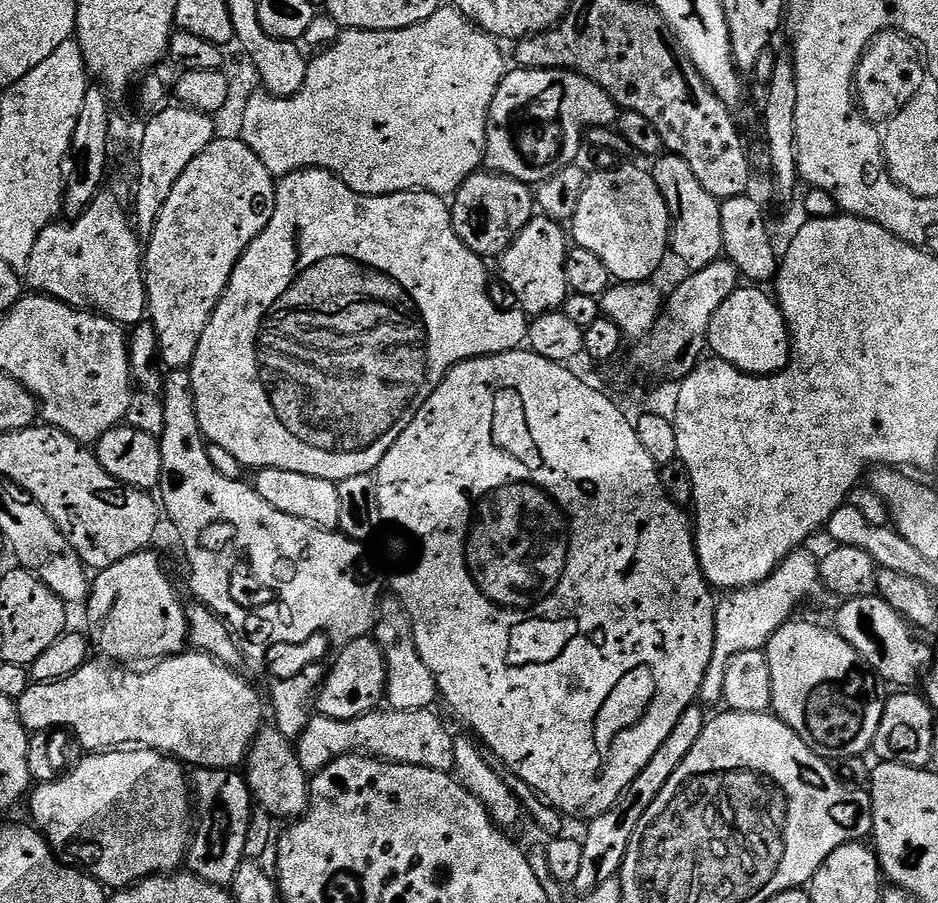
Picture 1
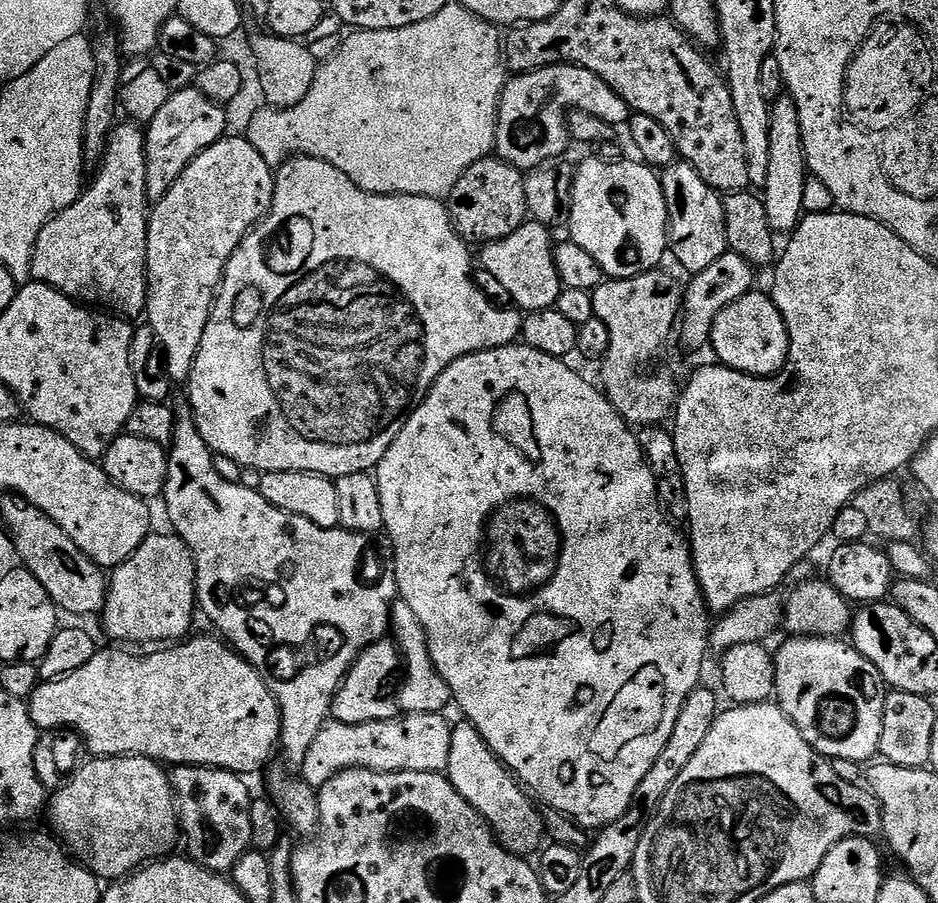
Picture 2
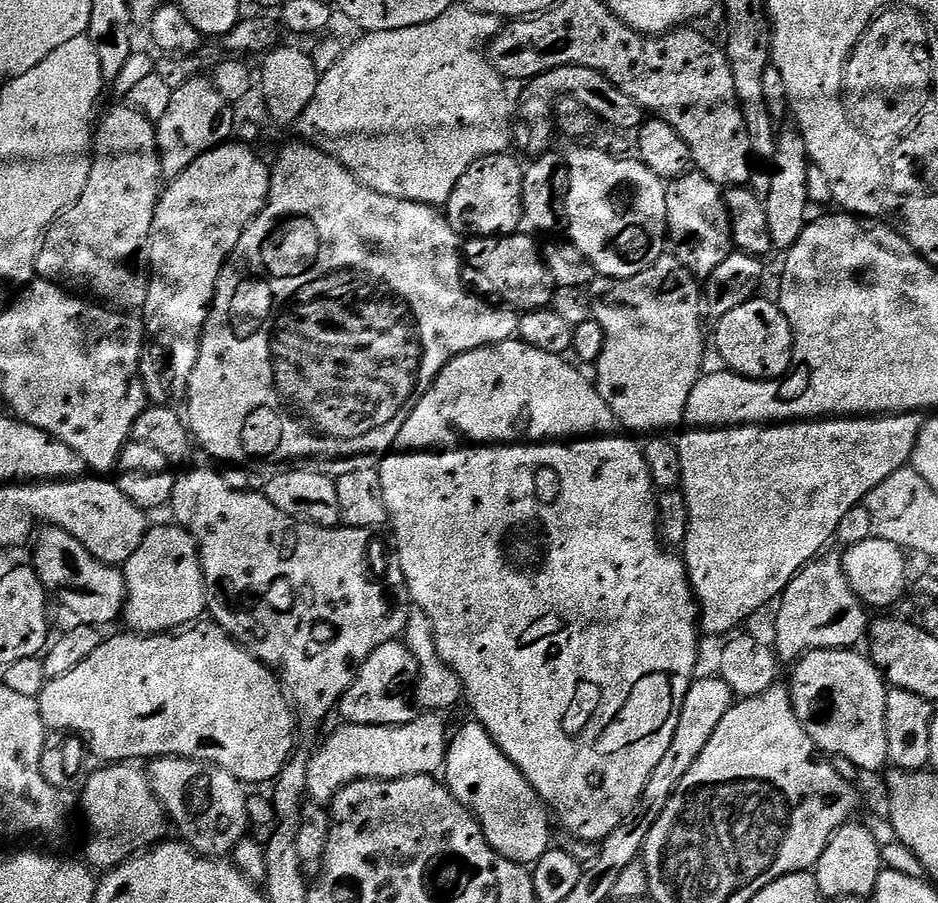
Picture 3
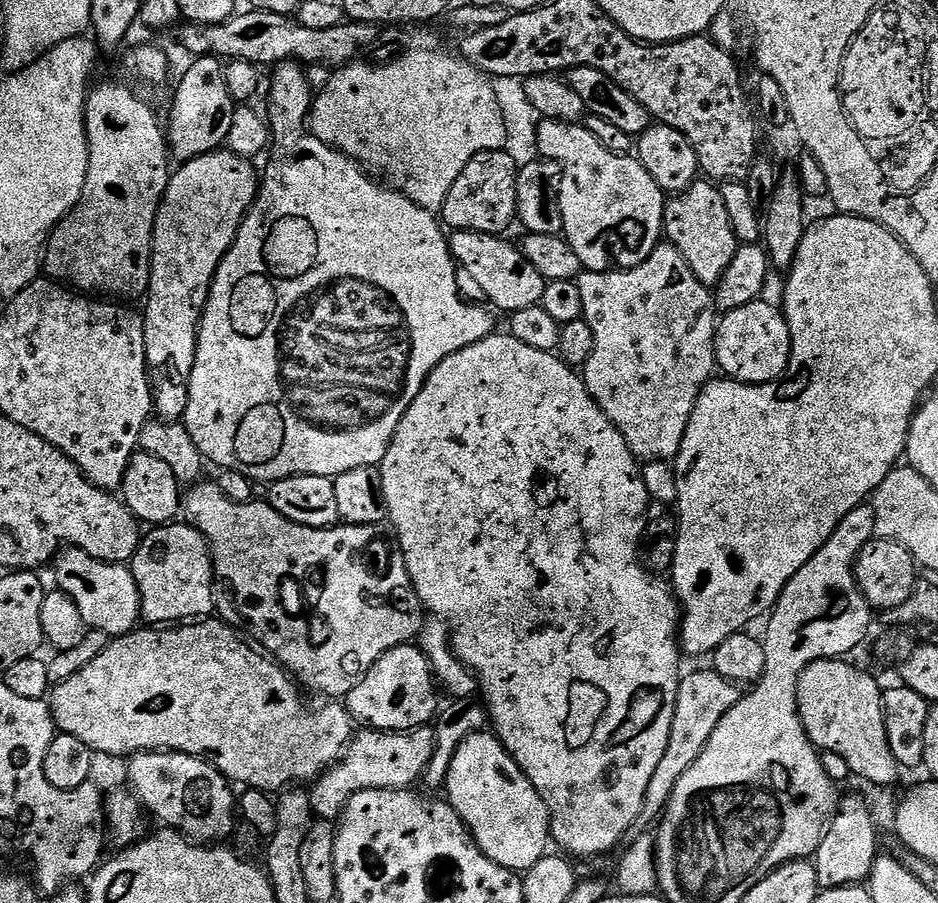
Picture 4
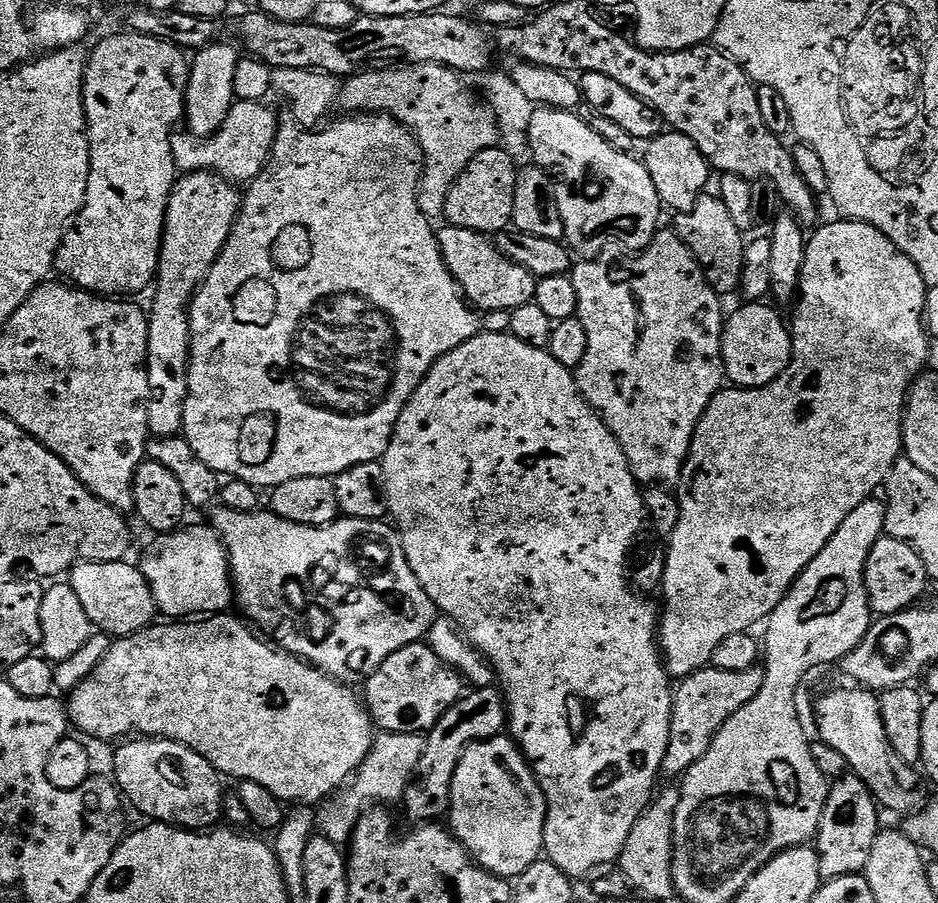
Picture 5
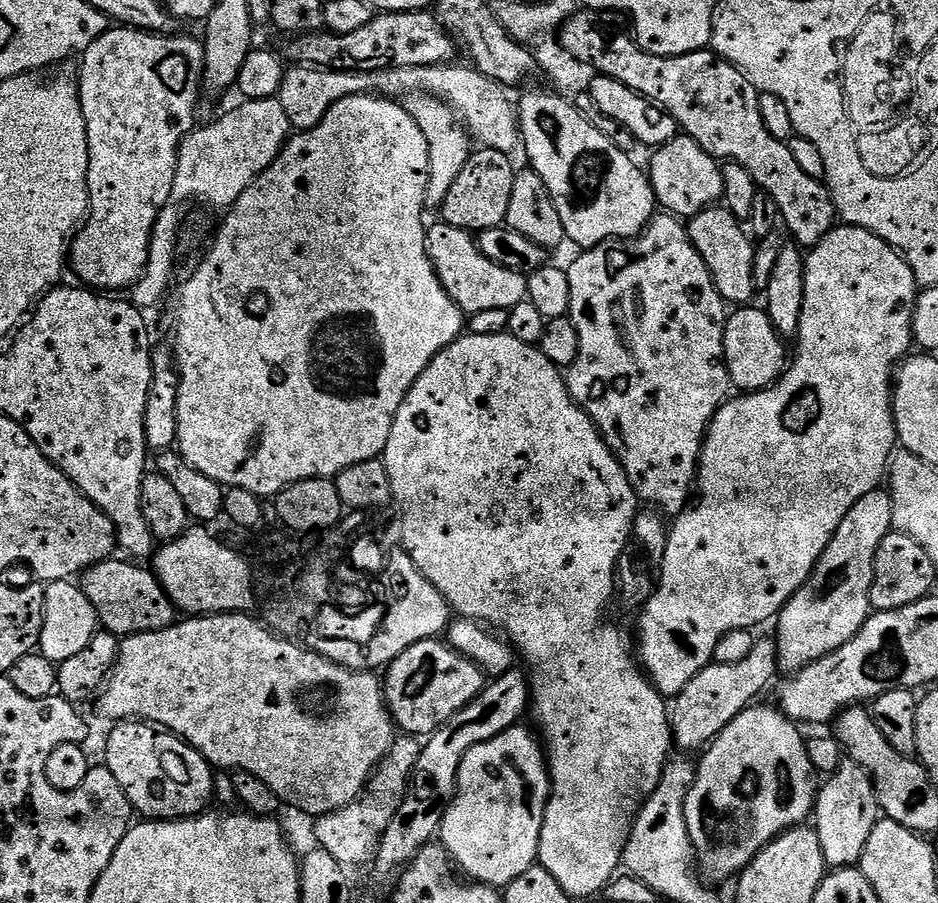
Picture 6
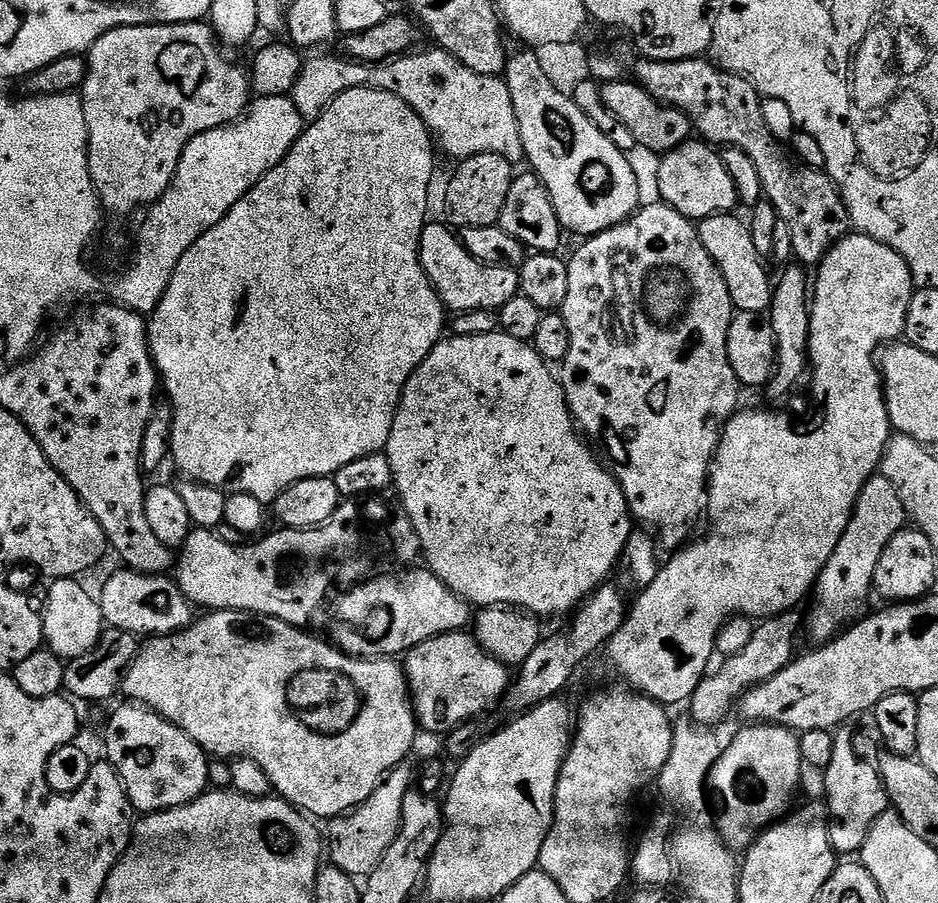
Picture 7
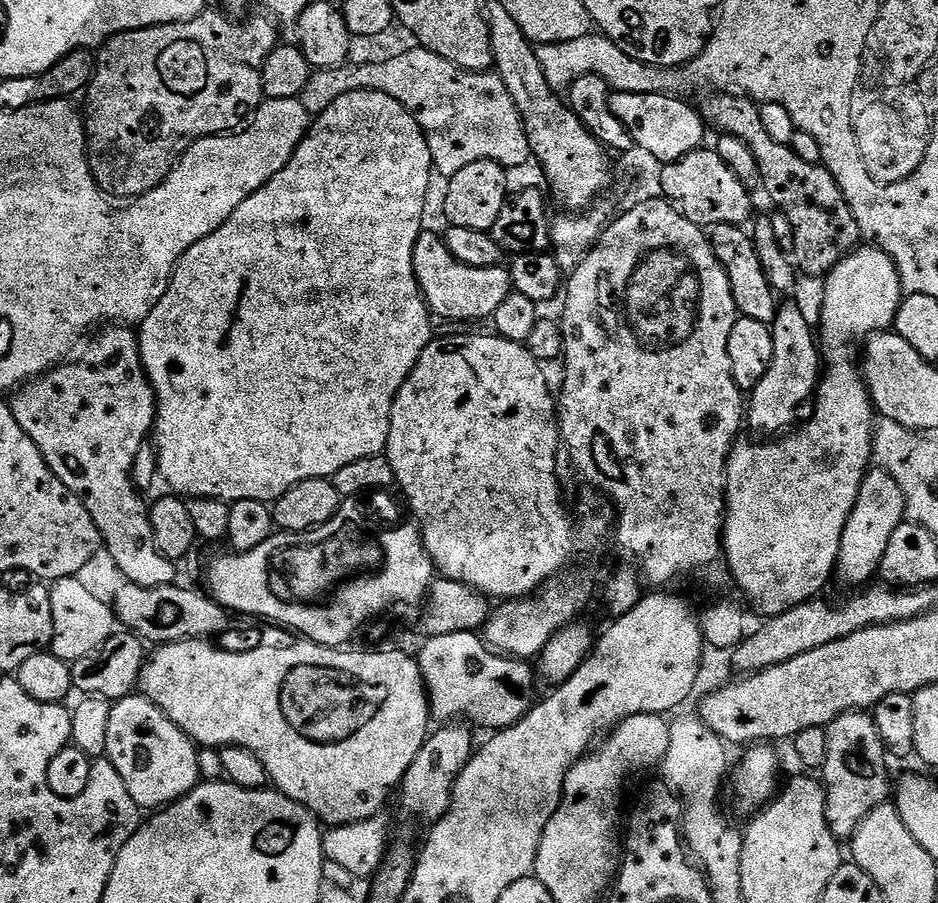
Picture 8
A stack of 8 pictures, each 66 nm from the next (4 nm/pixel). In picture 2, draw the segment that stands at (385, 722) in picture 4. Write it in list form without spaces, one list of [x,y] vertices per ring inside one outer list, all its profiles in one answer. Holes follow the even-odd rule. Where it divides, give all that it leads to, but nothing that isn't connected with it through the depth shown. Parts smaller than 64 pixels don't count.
[[[391,639],[379,640],[377,644],[372,644],[365,648],[357,656],[352,664],[351,670],[344,675],[344,680],[340,683],[340,689],[336,691],[336,697],[332,703],[331,719],[341,720],[347,724],[365,724],[375,720],[394,720],[398,715],[398,677],[402,672],[402,652]]]

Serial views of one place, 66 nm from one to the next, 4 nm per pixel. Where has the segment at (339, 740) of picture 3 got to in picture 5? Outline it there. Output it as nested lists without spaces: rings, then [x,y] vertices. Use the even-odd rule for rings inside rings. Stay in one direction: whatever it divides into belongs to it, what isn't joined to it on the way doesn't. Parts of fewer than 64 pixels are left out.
[[[386,732],[377,735],[372,741],[370,754],[366,754],[359,772],[352,777],[350,783],[317,807],[316,824],[319,833],[335,844],[347,845],[351,841],[362,812],[368,805],[373,802],[388,802],[384,800],[403,801],[404,792],[424,753],[424,741],[425,737],[419,732],[410,734]]]

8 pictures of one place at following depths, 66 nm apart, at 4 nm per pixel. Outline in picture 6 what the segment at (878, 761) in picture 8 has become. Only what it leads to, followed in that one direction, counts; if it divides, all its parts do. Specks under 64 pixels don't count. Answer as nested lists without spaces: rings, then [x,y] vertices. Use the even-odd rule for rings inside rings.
[[[845,759],[844,763],[838,766],[835,774],[827,777],[823,783],[816,798],[814,827],[818,834],[818,842],[822,842],[825,865],[832,870],[859,865],[862,850],[866,850],[866,842],[870,838],[870,830],[874,830],[874,826],[882,819],[880,798],[876,786],[868,771],[861,764],[855,764],[850,759]]]

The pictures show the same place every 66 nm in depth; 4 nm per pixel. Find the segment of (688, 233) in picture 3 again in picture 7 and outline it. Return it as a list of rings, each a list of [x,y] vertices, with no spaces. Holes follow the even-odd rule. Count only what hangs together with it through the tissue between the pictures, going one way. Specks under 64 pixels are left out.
[[[721,214],[699,221],[698,227],[702,246],[706,246],[706,254],[710,254],[726,282],[733,309],[755,316],[767,313],[772,307],[774,280],[773,277],[768,277],[768,272],[764,269],[765,257],[758,254],[747,223],[743,219],[739,220],[736,214]]]

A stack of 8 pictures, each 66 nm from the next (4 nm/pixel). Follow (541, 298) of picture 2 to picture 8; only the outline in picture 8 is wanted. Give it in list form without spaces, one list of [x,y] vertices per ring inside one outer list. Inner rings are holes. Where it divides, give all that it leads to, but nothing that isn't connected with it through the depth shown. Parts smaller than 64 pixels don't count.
[[[421,231],[412,251],[414,274],[433,317],[444,320],[487,321],[498,306],[513,292],[512,273],[507,267],[479,268],[466,266],[450,254],[443,235]]]

